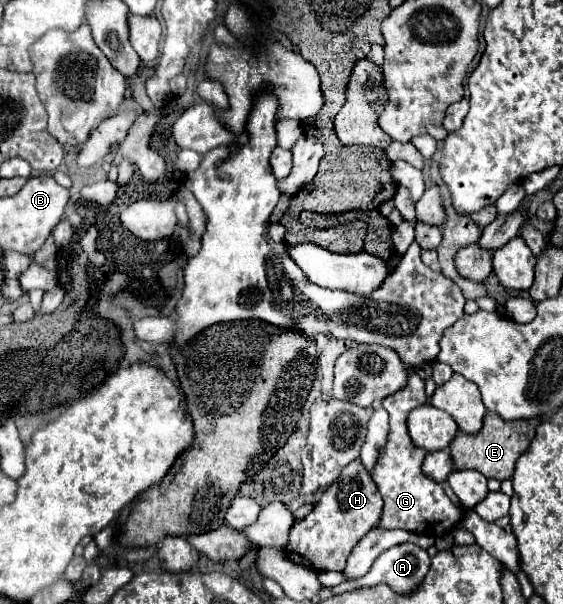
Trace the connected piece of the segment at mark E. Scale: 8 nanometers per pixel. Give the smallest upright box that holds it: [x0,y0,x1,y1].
[448,413,540,481]

